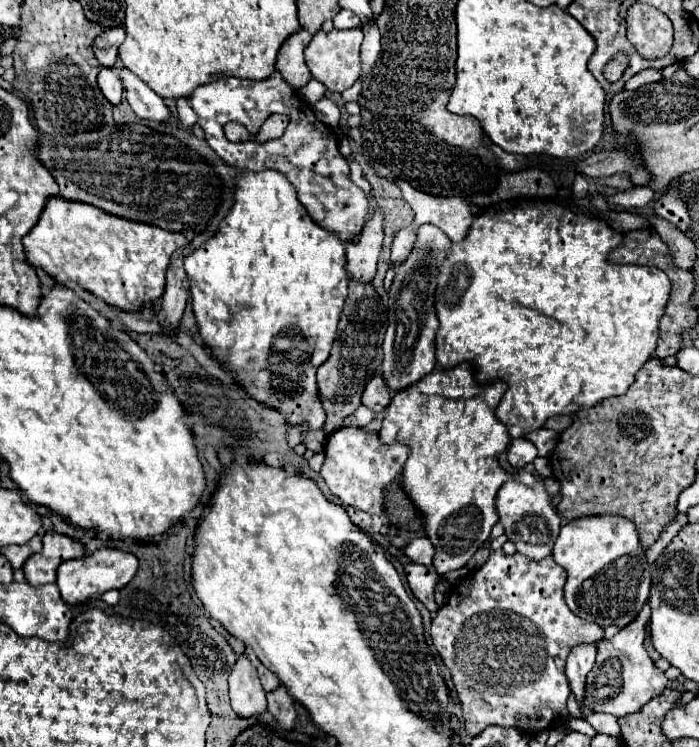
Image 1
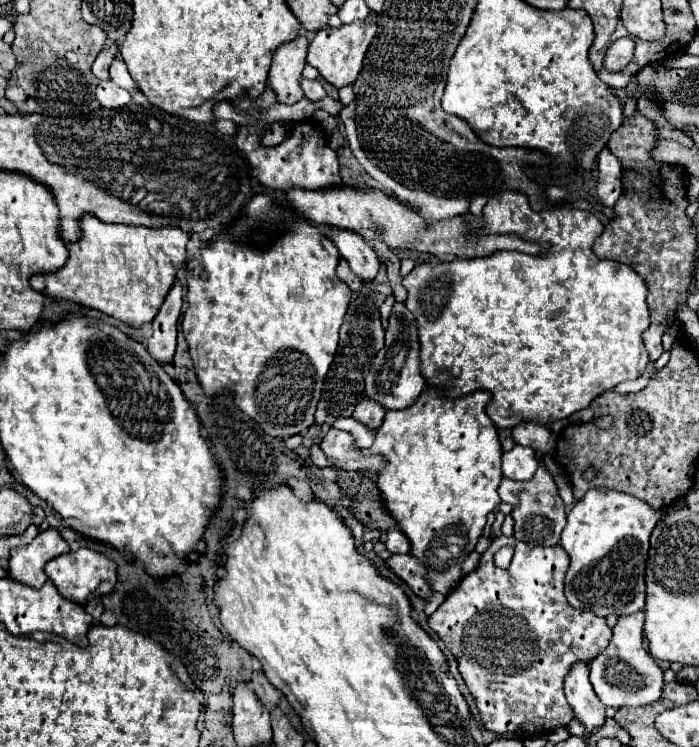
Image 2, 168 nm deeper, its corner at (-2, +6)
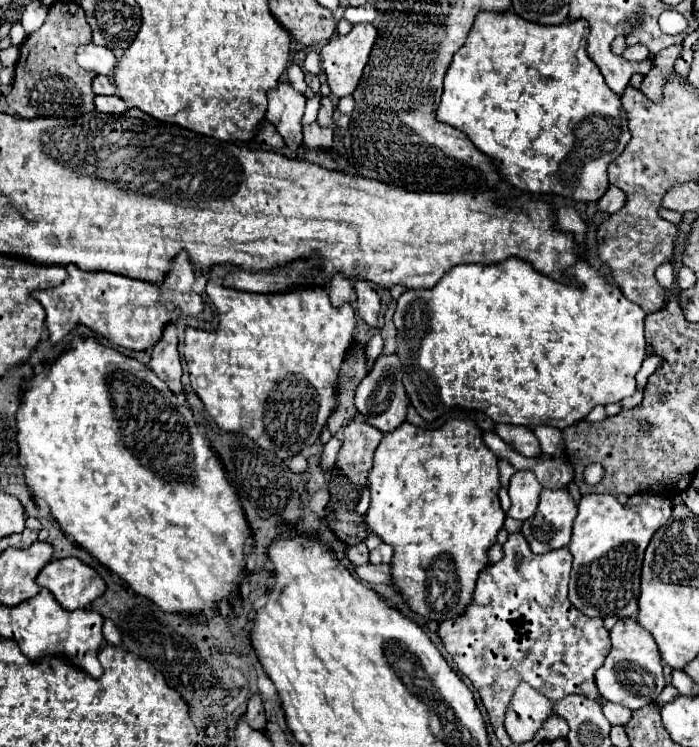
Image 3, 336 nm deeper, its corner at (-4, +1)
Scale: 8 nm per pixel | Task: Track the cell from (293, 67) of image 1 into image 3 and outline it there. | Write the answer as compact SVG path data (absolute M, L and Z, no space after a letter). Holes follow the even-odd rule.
M279 83L275 91L267 93L267 97L269 97L269 109L265 121L275 125L277 133L281 135L289 151L299 151L303 145L301 119L305 111L305 95L295 91L291 85Z

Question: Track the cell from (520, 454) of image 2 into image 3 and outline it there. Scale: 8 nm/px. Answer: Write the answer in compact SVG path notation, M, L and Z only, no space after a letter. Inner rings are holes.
M517 471L509 481L509 497L513 505L507 515L519 521L531 519L537 511L541 489L543 487L531 471Z

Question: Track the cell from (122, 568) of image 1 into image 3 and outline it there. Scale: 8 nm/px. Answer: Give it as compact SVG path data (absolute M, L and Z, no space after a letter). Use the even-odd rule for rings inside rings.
M75 557L47 563L35 581L47 587L55 601L67 611L89 607L91 601L105 591L103 579Z

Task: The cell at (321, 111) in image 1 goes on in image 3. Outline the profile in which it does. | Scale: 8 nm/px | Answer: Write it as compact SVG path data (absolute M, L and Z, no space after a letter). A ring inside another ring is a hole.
M289 65L287 69L287 77L289 77L289 83L293 85L293 89L297 89L299 93L305 93L307 91L307 83L305 83L305 73L299 69L299 65Z

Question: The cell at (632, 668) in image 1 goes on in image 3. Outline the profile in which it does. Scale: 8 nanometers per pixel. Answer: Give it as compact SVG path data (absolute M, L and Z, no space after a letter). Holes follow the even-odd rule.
M619 619L611 629L611 651L605 657L605 663L597 669L595 683L605 701L621 703L629 709L639 709L651 703L665 687L663 667L659 649L647 629L643 629L635 619Z

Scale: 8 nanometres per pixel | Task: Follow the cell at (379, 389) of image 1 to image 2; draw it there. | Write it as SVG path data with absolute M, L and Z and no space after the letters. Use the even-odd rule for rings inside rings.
M363 398L357 404L357 410L353 412L353 418L365 422L371 428L379 428L383 422L383 416L385 416L385 408L373 398Z

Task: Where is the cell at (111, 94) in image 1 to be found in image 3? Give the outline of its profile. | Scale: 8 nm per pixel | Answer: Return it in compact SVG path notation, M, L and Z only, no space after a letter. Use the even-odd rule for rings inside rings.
M97 95L95 97L95 111L99 113L117 113L121 115L123 111L127 111L127 105L119 99L119 97L107 97L107 95Z

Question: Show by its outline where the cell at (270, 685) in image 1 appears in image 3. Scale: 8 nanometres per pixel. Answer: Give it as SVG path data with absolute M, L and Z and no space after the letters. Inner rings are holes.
M255 695L249 699L249 705L247 705L247 713L245 713L245 719L249 723L249 727L257 729L257 731L263 731L265 729L265 711L263 711L263 703L261 703L261 697Z

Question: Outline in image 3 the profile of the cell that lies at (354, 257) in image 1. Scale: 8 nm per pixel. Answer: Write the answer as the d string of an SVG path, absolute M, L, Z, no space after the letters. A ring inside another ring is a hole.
M337 275L337 277L331 279L329 299L331 299L333 307L341 307L343 303L347 303L353 292L355 291L353 285L351 285L351 281L343 279L343 275Z

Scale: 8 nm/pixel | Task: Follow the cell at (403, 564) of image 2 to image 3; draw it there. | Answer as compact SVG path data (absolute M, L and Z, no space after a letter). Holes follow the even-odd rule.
M365 563L365 565L357 565L355 573L361 581L367 583L385 583L391 585L391 567L389 565L373 565L373 563Z

